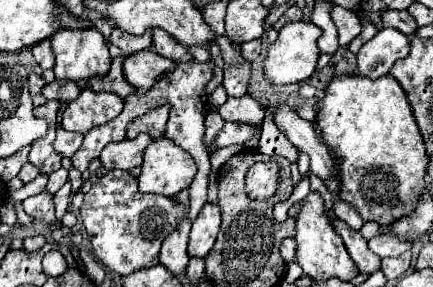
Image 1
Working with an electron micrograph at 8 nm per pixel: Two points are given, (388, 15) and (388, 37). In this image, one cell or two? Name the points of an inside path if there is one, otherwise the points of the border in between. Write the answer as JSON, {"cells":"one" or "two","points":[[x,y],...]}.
{"cells":"two","points":[[384,27],[396,28],[397,30],[400,30],[403,34],[406,34],[408,37],[411,38]]}

